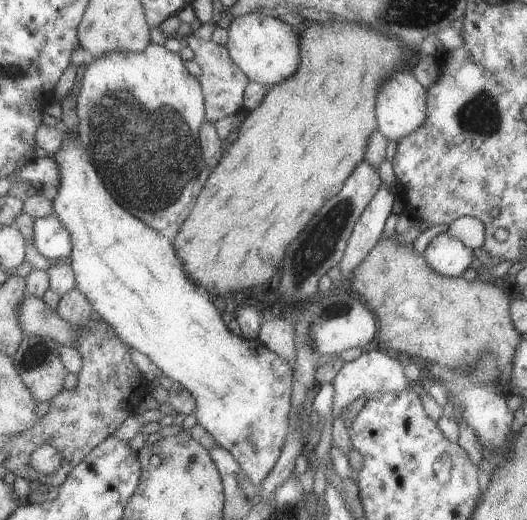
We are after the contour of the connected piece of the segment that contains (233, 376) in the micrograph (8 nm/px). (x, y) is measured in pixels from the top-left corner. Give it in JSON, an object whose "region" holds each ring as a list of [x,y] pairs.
{"region":[[[64,132],[62,146],[53,160],[60,167],[60,186],[52,208],[70,233],[72,252],[69,264],[75,274],[76,288],[124,344],[147,355],[159,372],[181,384],[194,397],[197,423],[239,462],[243,473],[259,490],[282,454],[288,434],[292,365],[259,340],[248,340],[229,331],[221,317],[221,306],[187,277],[172,242],[122,208],[111,196],[80,146],[79,136]]]}

